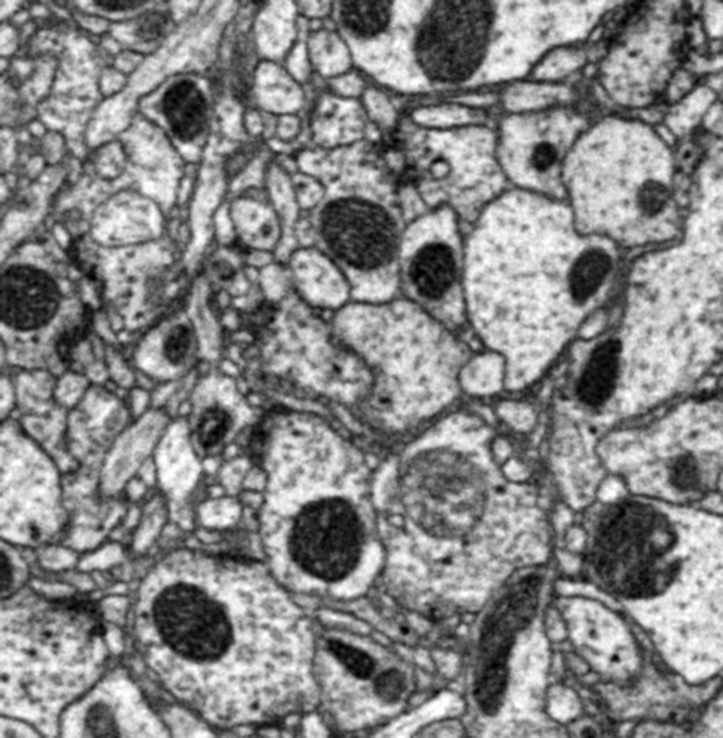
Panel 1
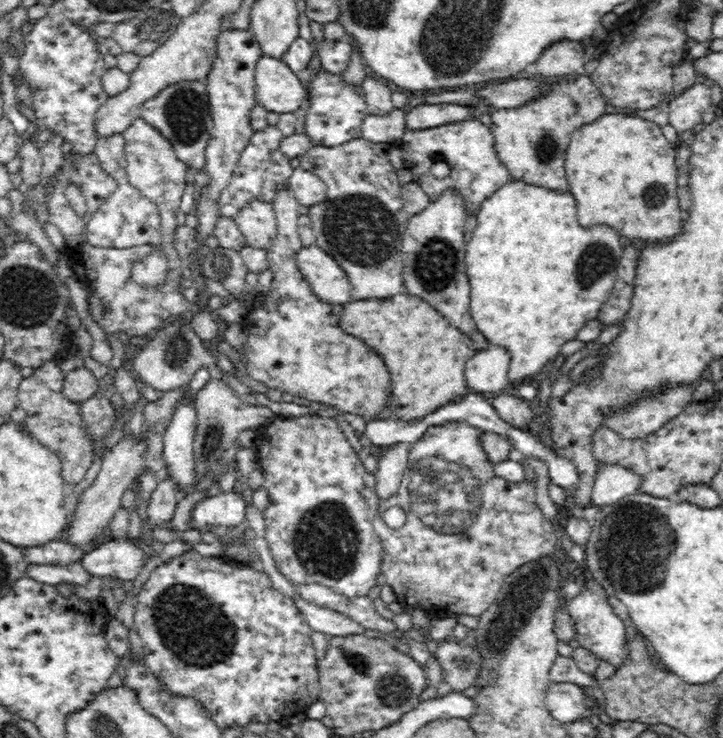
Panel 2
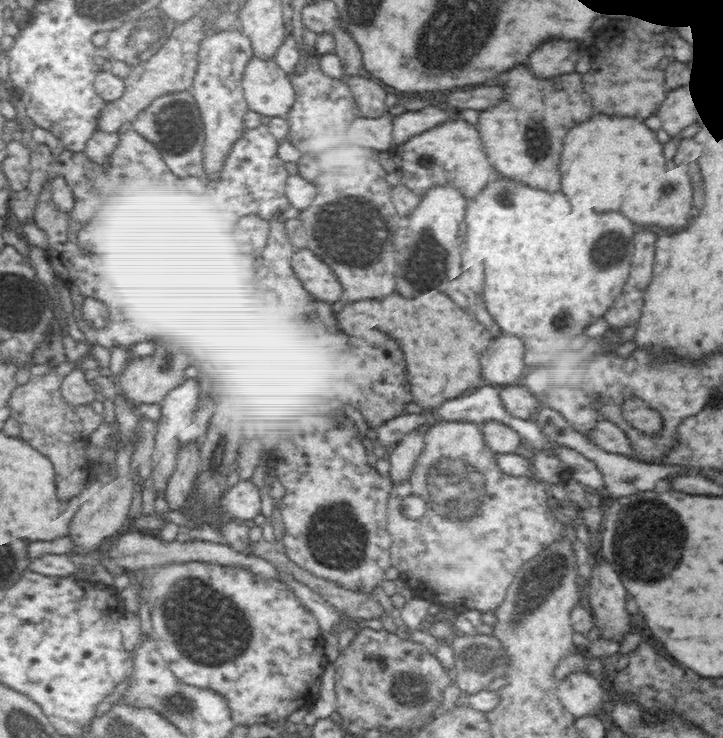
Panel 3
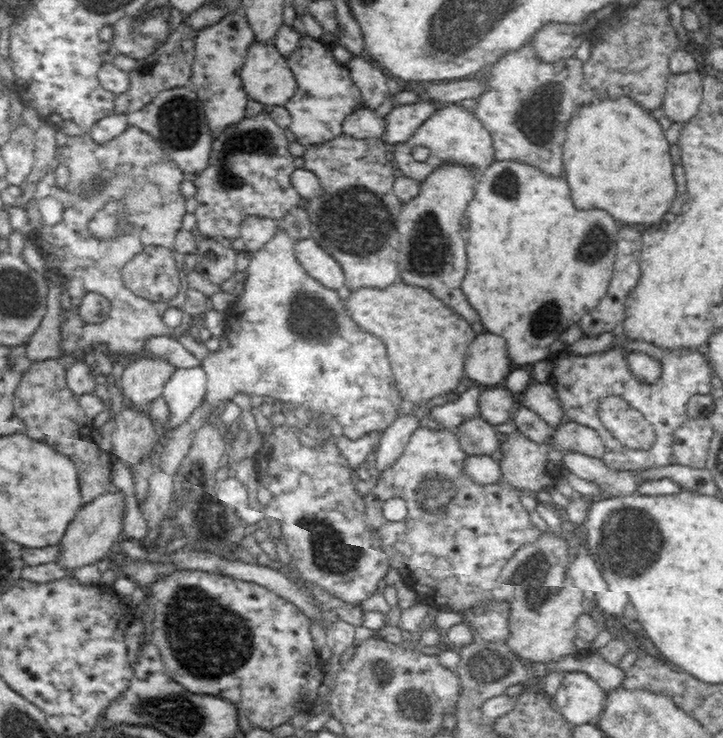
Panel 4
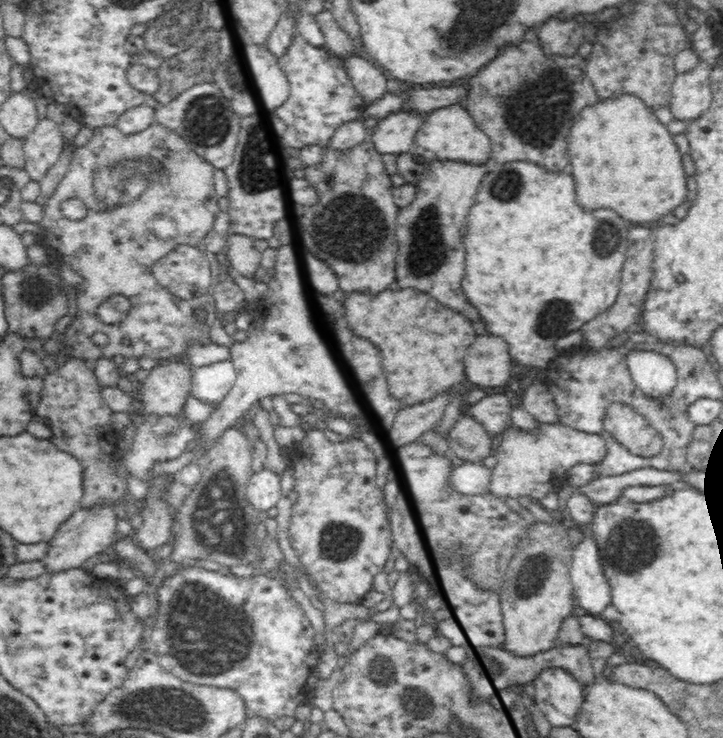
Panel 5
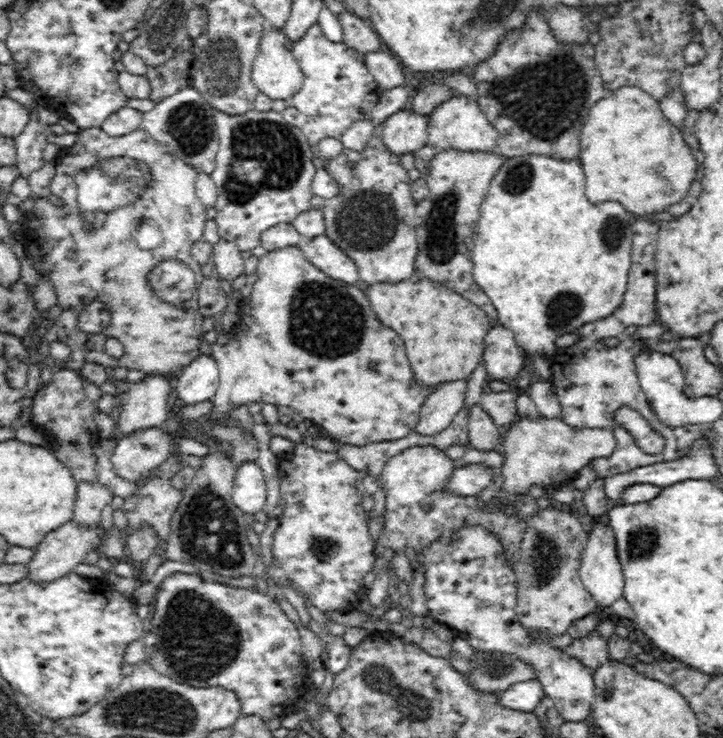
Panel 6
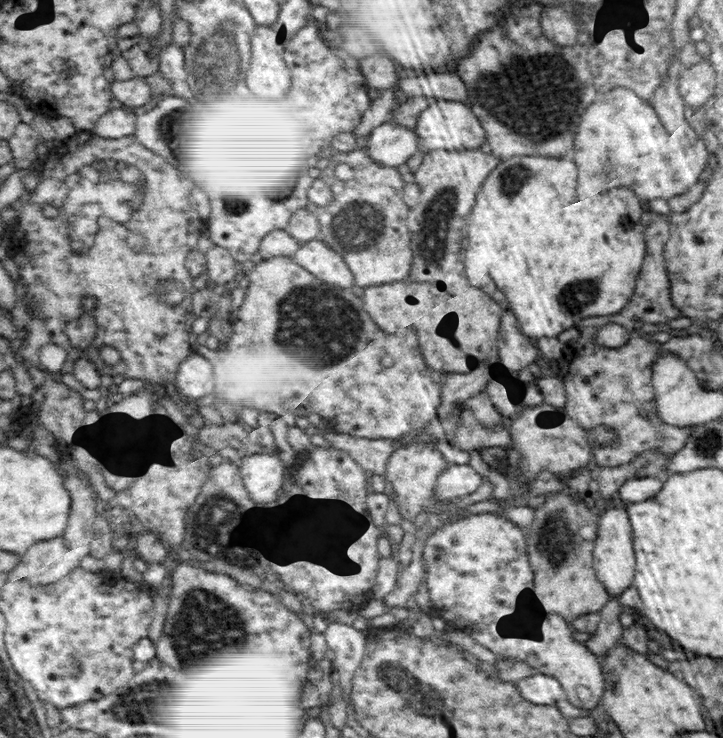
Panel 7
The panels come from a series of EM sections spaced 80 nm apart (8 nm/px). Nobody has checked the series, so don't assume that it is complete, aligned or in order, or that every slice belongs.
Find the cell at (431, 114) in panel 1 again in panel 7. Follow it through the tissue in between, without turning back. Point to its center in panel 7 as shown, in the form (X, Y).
(391, 145)

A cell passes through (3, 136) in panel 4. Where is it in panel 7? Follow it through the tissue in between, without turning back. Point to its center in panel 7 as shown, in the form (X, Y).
(3, 119)

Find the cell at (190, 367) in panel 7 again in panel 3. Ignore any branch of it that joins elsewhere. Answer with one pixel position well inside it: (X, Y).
(178, 411)

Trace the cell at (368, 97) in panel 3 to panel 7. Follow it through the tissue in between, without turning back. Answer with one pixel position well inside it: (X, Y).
(381, 71)

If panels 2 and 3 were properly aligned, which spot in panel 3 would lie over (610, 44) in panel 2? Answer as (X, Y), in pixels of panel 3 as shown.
(600, 50)

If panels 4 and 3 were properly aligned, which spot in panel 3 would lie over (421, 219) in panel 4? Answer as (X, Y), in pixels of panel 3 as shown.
(421, 227)

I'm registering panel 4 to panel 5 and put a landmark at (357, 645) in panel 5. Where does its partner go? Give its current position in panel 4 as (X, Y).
(357, 651)

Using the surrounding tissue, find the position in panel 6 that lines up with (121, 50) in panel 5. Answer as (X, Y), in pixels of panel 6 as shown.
(106, 55)

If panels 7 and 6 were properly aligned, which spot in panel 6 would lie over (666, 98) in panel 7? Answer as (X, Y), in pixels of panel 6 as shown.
(675, 92)

